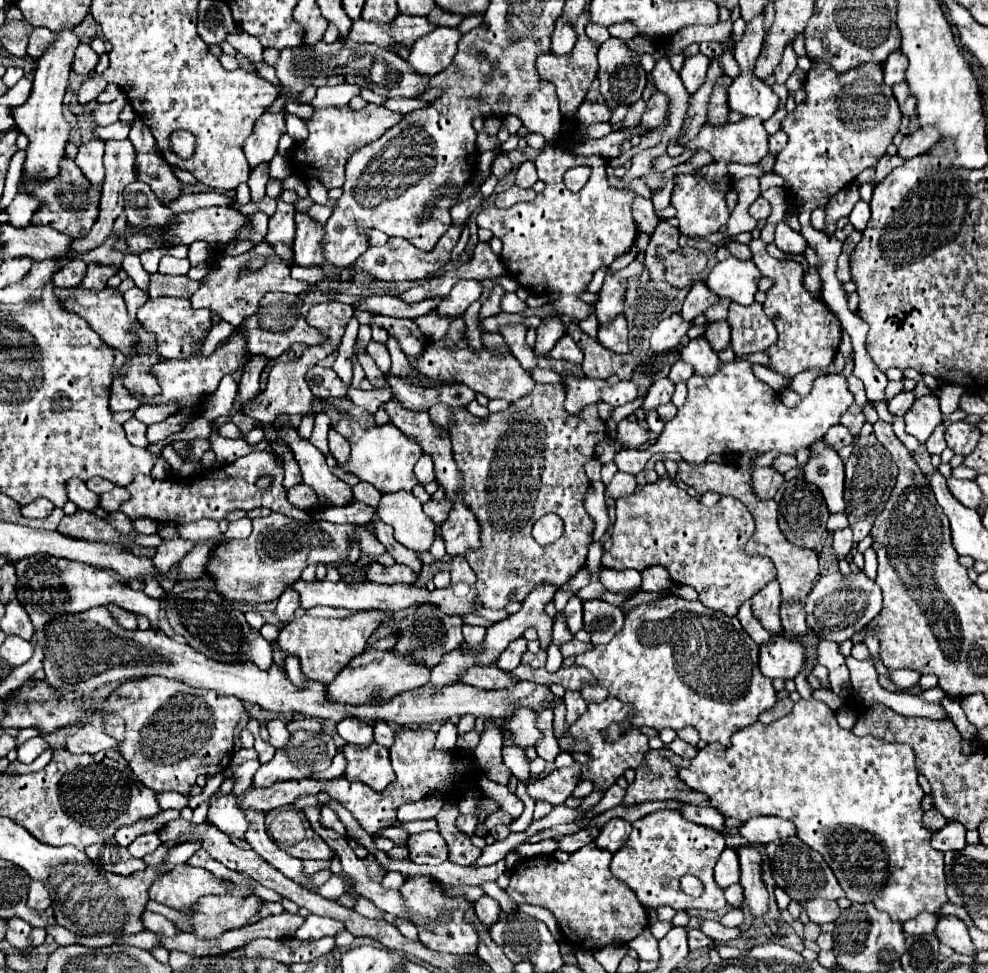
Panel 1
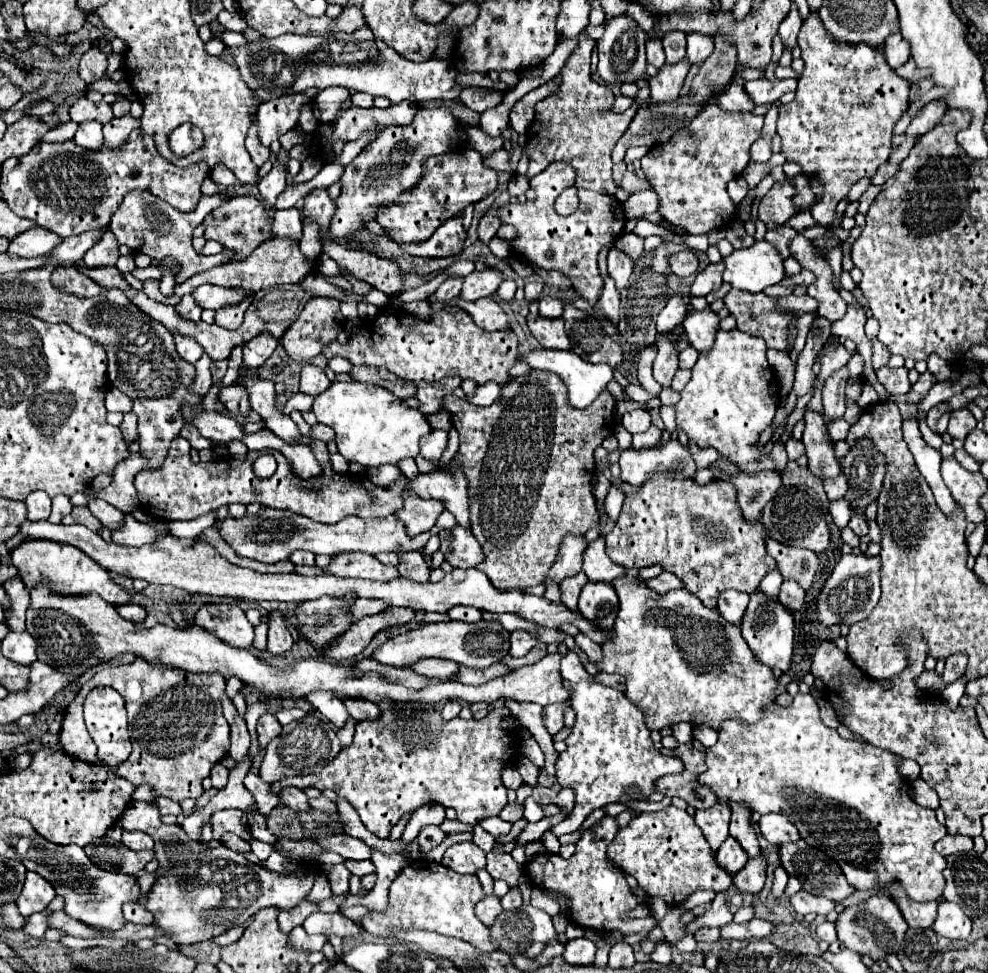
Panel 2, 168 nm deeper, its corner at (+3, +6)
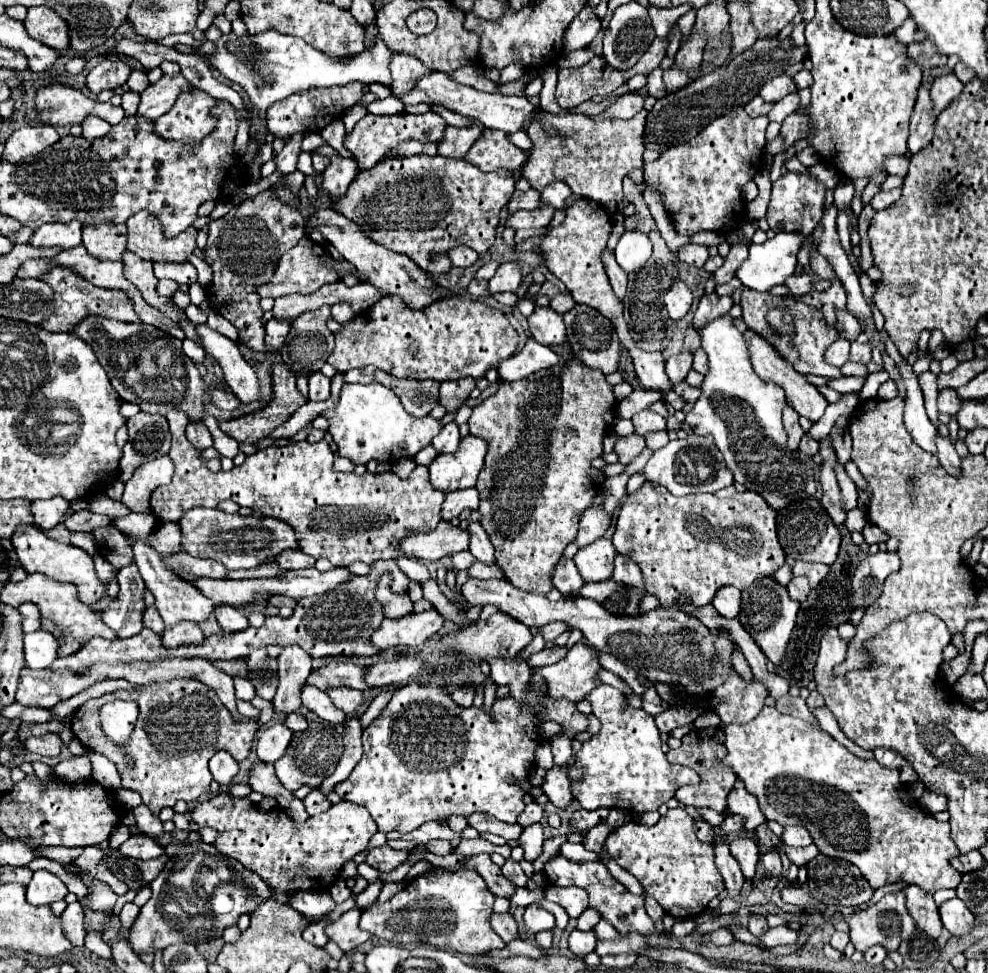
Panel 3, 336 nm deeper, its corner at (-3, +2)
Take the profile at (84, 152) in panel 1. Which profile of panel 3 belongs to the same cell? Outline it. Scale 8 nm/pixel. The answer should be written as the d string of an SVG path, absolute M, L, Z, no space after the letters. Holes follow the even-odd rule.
M97 115L85 117L85 121L83 121L81 125L83 125L83 137L85 137L85 139L103 137L103 135L107 135L107 131L111 129L111 125L109 125L107 121L103 121L101 117L97 117Z

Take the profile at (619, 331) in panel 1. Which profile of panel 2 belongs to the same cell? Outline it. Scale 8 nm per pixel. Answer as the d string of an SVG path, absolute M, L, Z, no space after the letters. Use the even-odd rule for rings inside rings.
M611 277L605 279L605 287L597 301L597 307L613 325L619 323L619 291L615 289L615 283L611 283Z

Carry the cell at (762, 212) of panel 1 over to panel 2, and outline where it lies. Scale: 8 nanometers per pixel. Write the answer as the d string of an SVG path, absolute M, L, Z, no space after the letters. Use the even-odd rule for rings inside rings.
M785 179L783 183L777 183L771 187L771 191L759 201L757 213L763 223L785 223L793 213L795 207L791 203L791 197L795 195L795 189L791 185L791 179Z

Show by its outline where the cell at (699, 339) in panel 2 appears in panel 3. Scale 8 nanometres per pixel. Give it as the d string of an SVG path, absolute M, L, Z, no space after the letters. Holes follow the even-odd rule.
M705 293L699 301L697 311L695 311L695 319L693 319L695 329L699 329L701 323L707 323L709 319L715 319L717 315L729 313L731 307L733 307L733 297L731 295L721 297L717 293Z

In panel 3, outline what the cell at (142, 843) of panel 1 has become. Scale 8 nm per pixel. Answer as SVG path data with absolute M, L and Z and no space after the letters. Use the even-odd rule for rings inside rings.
M133 835L129 837L121 847L119 851L125 855L125 857L133 857L133 859L155 859L157 855L163 855L163 847L147 837L147 835Z

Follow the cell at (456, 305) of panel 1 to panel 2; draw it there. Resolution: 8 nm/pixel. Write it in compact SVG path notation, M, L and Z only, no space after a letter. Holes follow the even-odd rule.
M487 267L483 271L473 271L471 275L467 275L463 279L463 287L461 287L459 297L465 299L465 301L475 301L475 299L481 299L481 297L489 297L497 291L501 281L503 281L501 273L493 267Z

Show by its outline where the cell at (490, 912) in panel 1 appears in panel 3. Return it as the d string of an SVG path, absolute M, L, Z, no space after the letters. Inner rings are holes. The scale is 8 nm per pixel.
M495 913L495 915L491 917L491 927L493 927L493 931L495 931L505 943L509 943L509 941L513 941L513 939L519 937L519 925L517 925L517 921L513 919L511 913L505 913L505 915Z

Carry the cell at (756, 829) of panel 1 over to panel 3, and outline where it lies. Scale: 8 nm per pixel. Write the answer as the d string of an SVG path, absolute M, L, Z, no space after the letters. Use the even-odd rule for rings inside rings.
M797 825L797 827L785 827L785 833L781 837L781 841L789 847L807 847L813 843L809 831L805 831L805 827Z

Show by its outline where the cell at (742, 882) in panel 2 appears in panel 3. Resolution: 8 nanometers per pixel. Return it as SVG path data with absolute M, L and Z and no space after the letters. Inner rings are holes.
M773 849L773 851L769 851L761 857L761 869L769 875L779 875L781 873L781 857L779 857L777 849Z

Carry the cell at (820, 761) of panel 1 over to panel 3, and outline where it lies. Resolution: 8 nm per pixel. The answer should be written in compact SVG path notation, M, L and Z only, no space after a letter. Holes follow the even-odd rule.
M763 707L761 713L745 725L727 725L725 735L725 747L729 751L725 765L729 765L745 783L745 789L757 797L765 819L785 827L803 825L823 855L855 863L873 889L905 881L935 893L939 889L955 889L961 883L961 873L949 865L949 859L959 855L949 837L949 823L935 821L931 813L911 799L907 787L899 781L897 769L887 769L875 759L863 761L855 757L825 731L797 717L783 715L775 707Z

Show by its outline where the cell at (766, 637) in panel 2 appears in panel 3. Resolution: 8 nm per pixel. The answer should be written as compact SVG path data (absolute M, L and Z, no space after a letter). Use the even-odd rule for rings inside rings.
M763 577L763 579L757 579L757 583L747 587L745 591L741 591L741 611L737 619L749 631L749 635L757 641L757 645L767 655L767 659L777 665L783 661L785 647L795 627L797 611L799 611L799 603L789 597L787 589L779 585L773 577Z

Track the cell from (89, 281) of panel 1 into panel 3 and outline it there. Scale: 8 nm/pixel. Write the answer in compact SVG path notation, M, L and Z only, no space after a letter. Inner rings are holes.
M99 223L83 227L83 245L97 259L119 261L125 253L125 225Z

